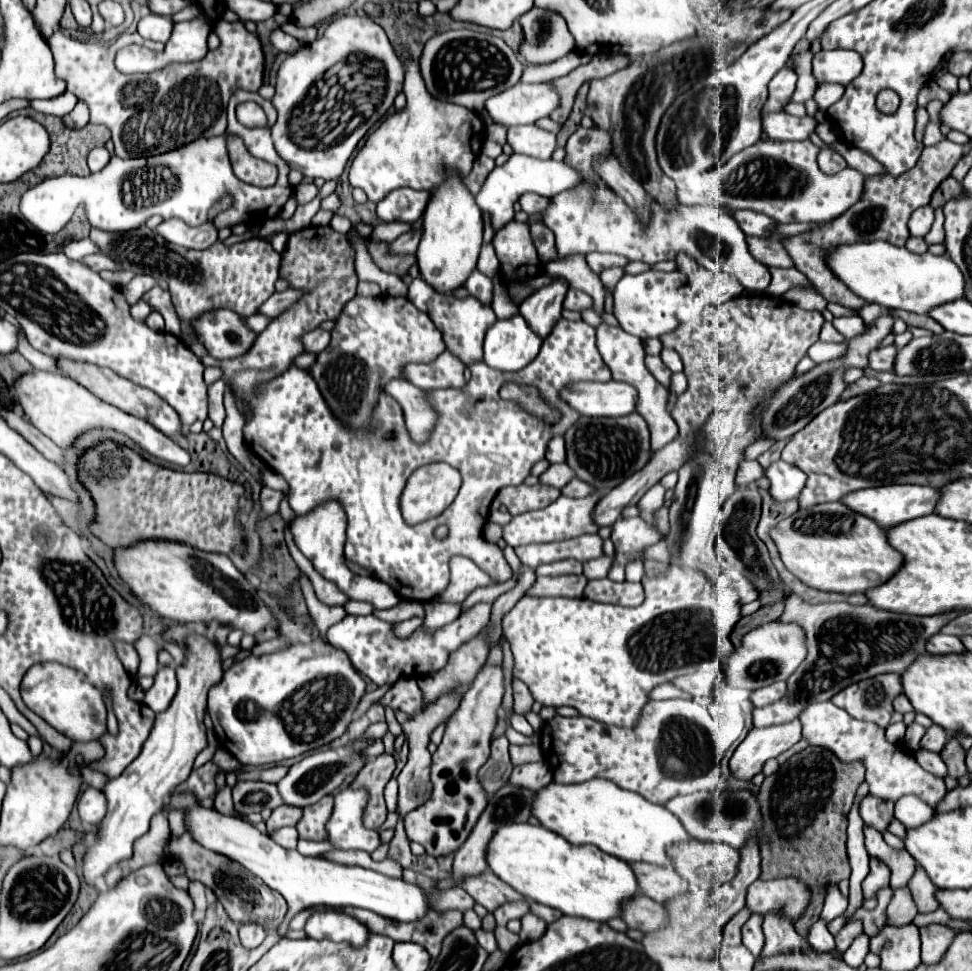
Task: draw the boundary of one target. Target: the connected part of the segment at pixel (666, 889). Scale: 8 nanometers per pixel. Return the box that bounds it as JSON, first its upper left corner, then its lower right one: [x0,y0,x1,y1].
[630,862,688,904]

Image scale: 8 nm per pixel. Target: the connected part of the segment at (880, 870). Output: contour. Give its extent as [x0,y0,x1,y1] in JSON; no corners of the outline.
[862,858,890,900]

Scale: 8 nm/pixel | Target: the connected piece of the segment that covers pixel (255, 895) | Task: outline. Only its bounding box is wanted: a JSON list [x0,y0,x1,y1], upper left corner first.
[168,832,288,930]

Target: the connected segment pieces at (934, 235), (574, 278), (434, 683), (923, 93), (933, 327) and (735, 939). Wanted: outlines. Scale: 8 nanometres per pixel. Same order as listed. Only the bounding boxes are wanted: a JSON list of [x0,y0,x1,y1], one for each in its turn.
[[924,208,944,244],[544,254,605,316],[418,632,488,704],[917,81,951,107],[890,310,944,334],[722,908,750,946]]

